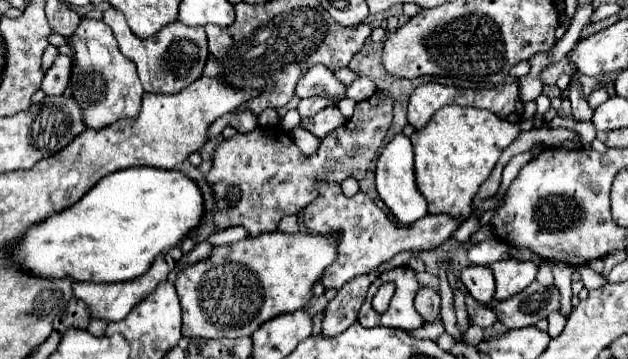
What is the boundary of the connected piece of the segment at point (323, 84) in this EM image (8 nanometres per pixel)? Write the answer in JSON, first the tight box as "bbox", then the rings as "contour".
{"bbox":[295,64,345,98],"contour":[[[317,64],[315,68],[311,68],[299,82],[295,88],[295,96],[297,98],[309,98],[309,96],[343,96],[345,92],[345,84],[341,84],[333,72],[321,64]]]}

